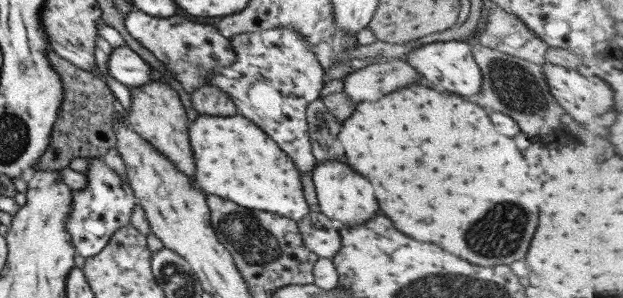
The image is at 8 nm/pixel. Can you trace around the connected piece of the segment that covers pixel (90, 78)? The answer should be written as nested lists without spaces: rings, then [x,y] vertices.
[[[51,48],[46,50],[47,58],[55,72],[61,77],[63,83],[63,98],[54,128],[51,129],[50,141],[47,150],[33,164],[30,174],[37,170],[61,170],[67,167],[74,158],[102,157],[110,148],[116,148],[117,139],[112,124],[115,116],[121,111],[115,96],[104,78],[97,72],[89,72],[75,66],[72,62],[60,57]]]

